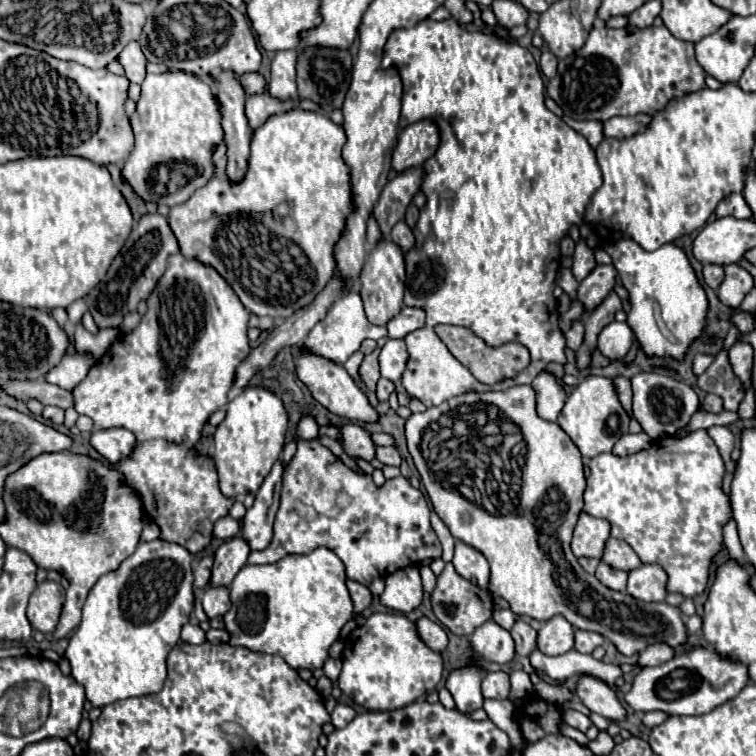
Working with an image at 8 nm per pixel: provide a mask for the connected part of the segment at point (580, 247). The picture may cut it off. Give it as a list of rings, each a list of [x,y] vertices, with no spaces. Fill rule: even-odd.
[[[580,241],[580,243],[576,245],[576,251],[574,251],[574,265],[572,265],[572,273],[574,273],[576,281],[580,283],[594,267],[596,267],[596,261],[594,261],[592,249],[588,249],[586,243]]]

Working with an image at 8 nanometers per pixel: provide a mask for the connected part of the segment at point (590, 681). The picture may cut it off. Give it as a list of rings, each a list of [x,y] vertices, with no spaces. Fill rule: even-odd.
[[[584,675],[578,685],[576,685],[580,701],[592,711],[608,721],[624,721],[626,719],[626,709],[618,701],[614,689],[610,689],[602,679]]]

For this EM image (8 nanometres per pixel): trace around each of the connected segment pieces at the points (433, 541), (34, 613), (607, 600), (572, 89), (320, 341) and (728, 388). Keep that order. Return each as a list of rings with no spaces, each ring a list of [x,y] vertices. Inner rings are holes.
[[[318,439],[314,441],[298,441],[298,451],[292,457],[290,465],[284,469],[282,479],[282,501],[274,521],[274,541],[270,549],[252,551],[250,563],[274,563],[284,559],[286,555],[308,555],[318,547],[326,547],[338,555],[338,559],[346,567],[348,579],[354,579],[362,585],[370,585],[374,577],[386,577],[402,567],[416,565],[426,557],[440,557],[442,547],[440,541],[430,527],[430,507],[424,495],[414,489],[402,475],[386,481],[380,489],[376,489],[370,475],[358,475],[350,467],[332,455]]]
[[[56,581],[40,583],[32,593],[30,605],[28,605],[28,621],[32,623],[32,627],[42,631],[44,635],[50,635],[58,625],[64,599],[66,599],[66,593],[60,583]]]
[[[514,385],[506,391],[488,391],[478,395],[480,401],[490,401],[496,405],[506,419],[520,427],[524,443],[526,443],[526,455],[524,455],[524,467],[522,477],[516,477],[520,487],[484,487],[484,493],[488,499],[468,499],[458,491],[456,485],[448,485],[444,479],[438,479],[434,469],[430,467],[428,459],[422,453],[422,443],[432,439],[432,447],[436,447],[436,441],[444,441],[438,431],[448,427],[446,423],[446,407],[430,407],[424,413],[414,413],[406,421],[406,441],[408,451],[416,463],[416,469],[422,477],[422,483],[426,487],[426,493],[434,505],[434,511],[438,517],[446,523],[446,527],[452,531],[452,535],[472,547],[476,547],[490,563],[490,593],[494,597],[502,597],[510,603],[510,609],[522,617],[532,617],[538,621],[548,621],[554,615],[564,615],[576,629],[588,629],[602,633],[608,641],[612,641],[620,653],[634,655],[640,653],[646,645],[652,645],[654,641],[666,641],[668,645],[680,645],[686,641],[686,627],[680,619],[680,609],[670,607],[668,603],[644,603],[628,593],[618,593],[612,589],[606,589],[596,577],[588,575],[576,555],[570,549],[572,531],[576,527],[578,515],[582,513],[584,501],[584,489],[586,489],[586,477],[584,477],[584,465],[582,455],[578,447],[572,443],[572,439],[562,431],[558,423],[546,421],[536,413],[536,391],[532,385]]]
[[[600,21],[588,35],[588,41],[578,53],[562,59],[558,63],[558,75],[548,81],[548,95],[560,105],[564,115],[572,119],[596,119],[606,121],[614,115],[638,115],[638,113],[656,113],[662,111],[672,99],[706,89],[706,71],[694,57],[694,43],[676,39],[666,27],[646,27],[634,31],[632,35],[626,29],[608,29]]]
[[[348,289],[344,295],[338,297],[338,301],[334,301],[334,305],[330,307],[328,315],[316,323],[316,327],[308,333],[304,347],[308,347],[312,353],[322,355],[332,359],[334,363],[346,363],[346,359],[360,349],[364,339],[374,339],[378,341],[380,337],[386,337],[386,327],[384,325],[372,325],[366,315],[364,315],[364,307],[362,307],[362,299],[360,293],[354,289]]]
[[[720,351],[714,363],[698,377],[698,387],[722,397],[724,409],[736,411],[744,399],[744,385],[734,375],[726,351]]]

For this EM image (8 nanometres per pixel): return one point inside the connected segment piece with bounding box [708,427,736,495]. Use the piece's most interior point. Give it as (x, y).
(724, 440)

